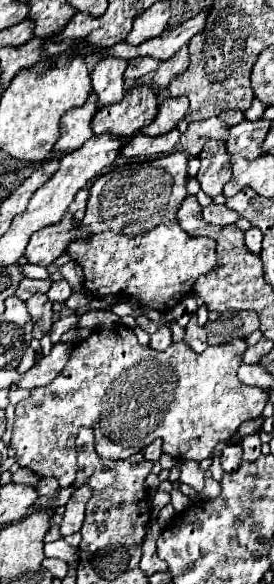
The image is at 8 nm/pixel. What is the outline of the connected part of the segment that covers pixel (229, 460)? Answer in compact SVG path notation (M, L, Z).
M230 445L230 447L224 447L222 451L222 467L226 473L232 473L234 469L238 469L240 461L242 461L242 447L240 445Z

